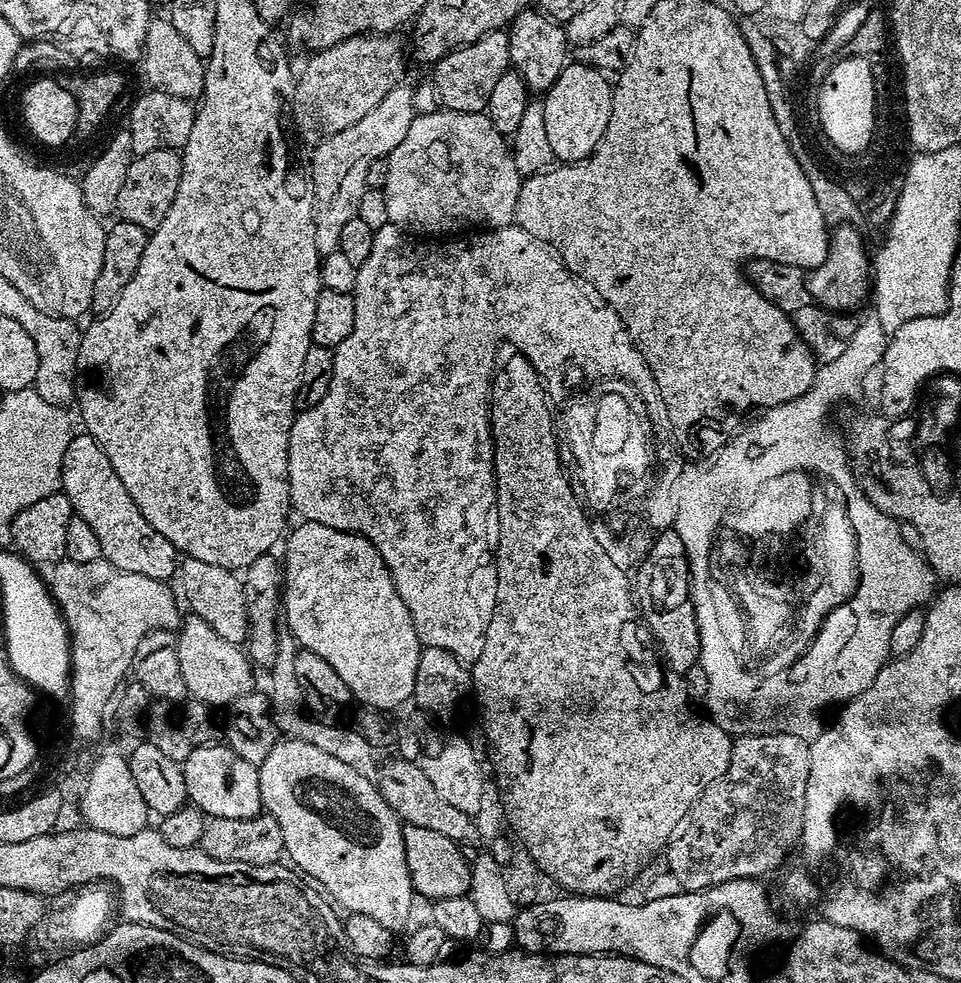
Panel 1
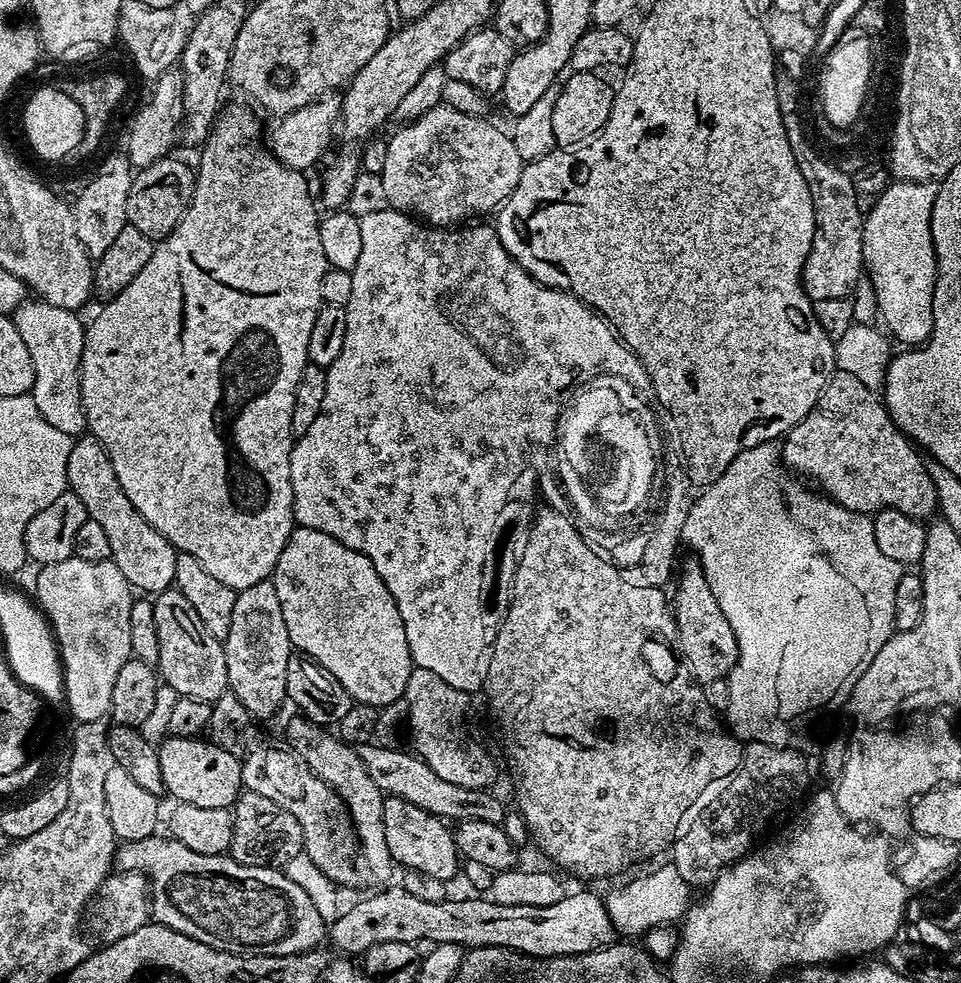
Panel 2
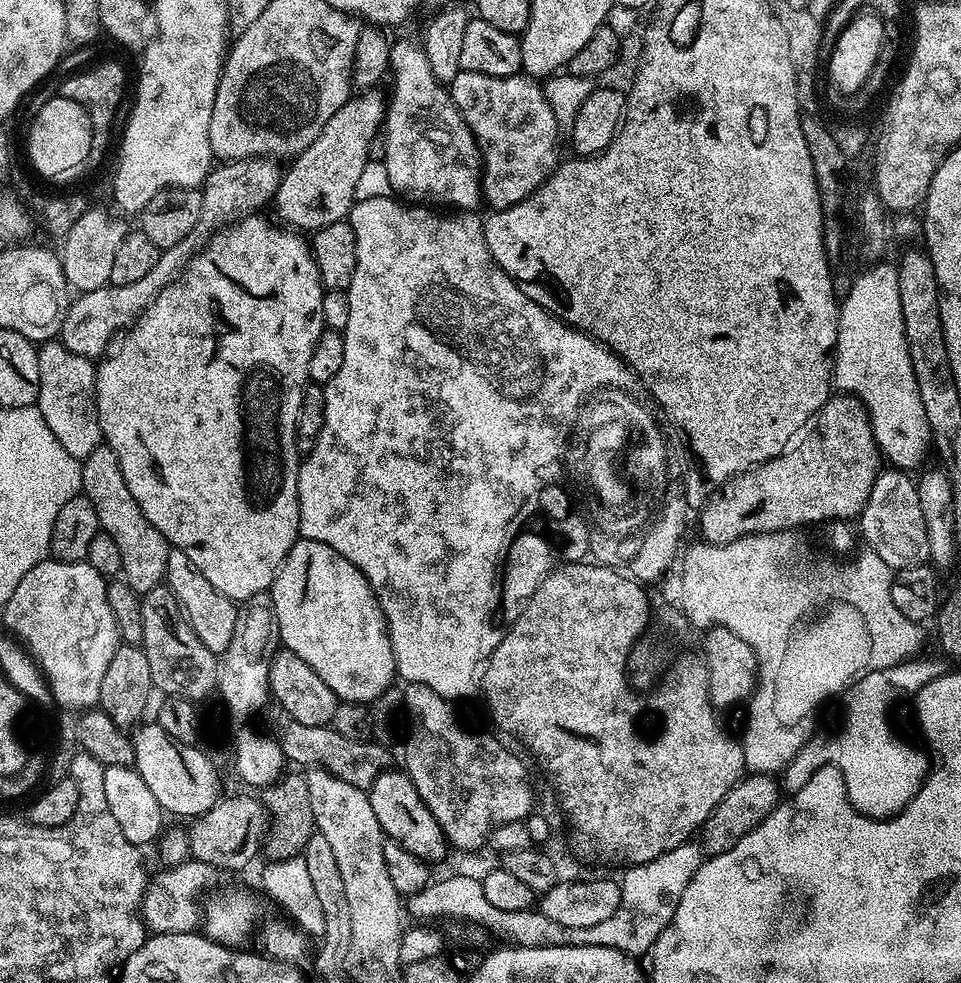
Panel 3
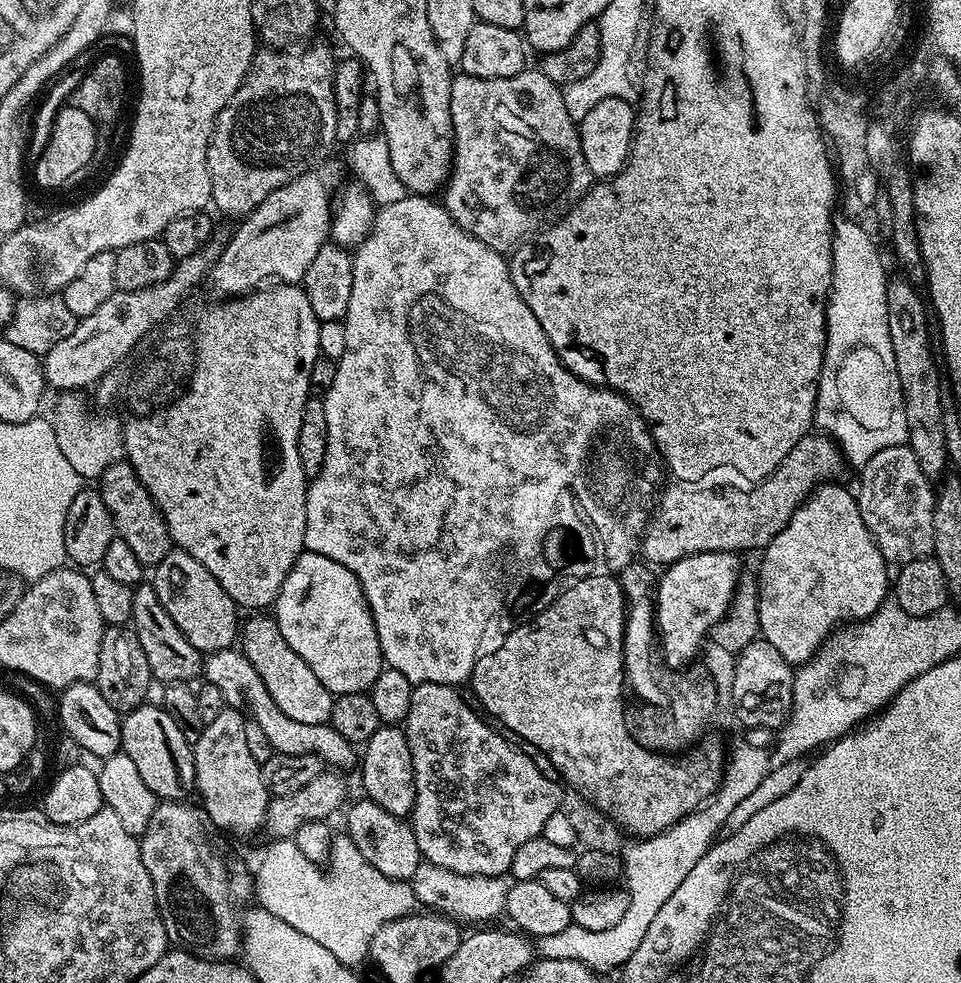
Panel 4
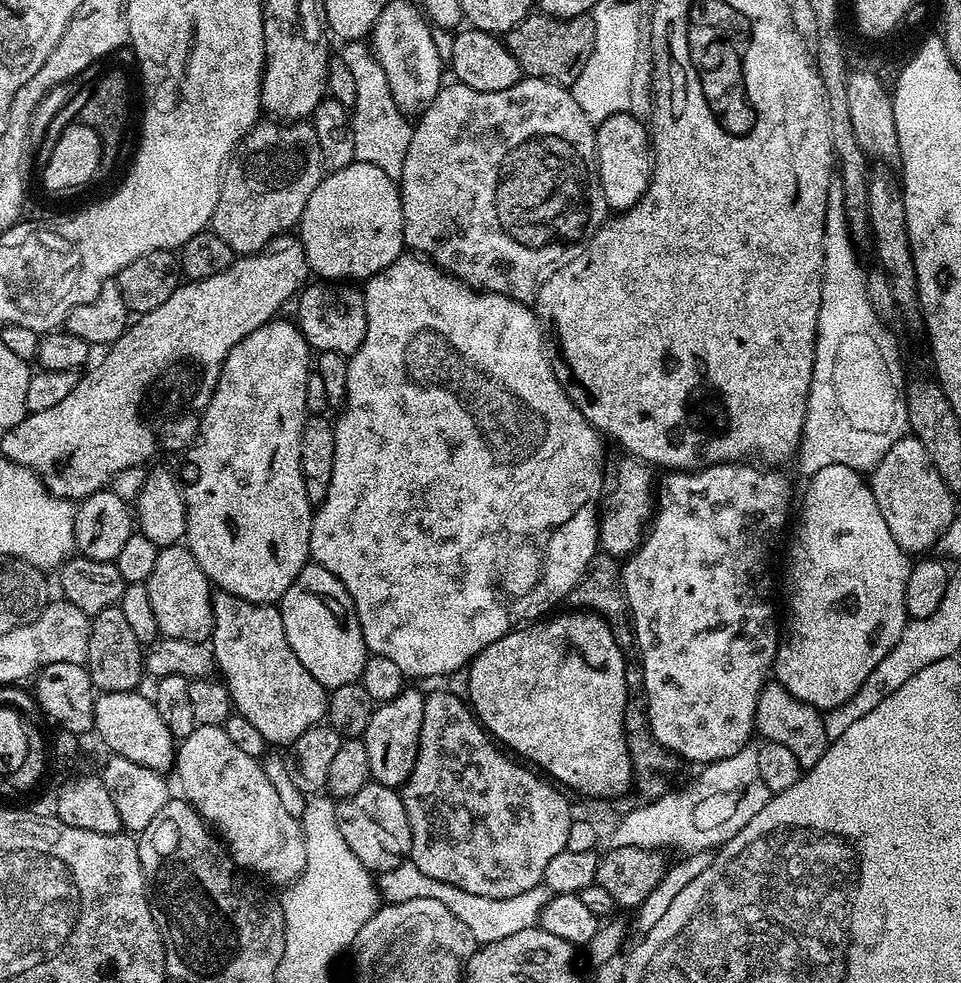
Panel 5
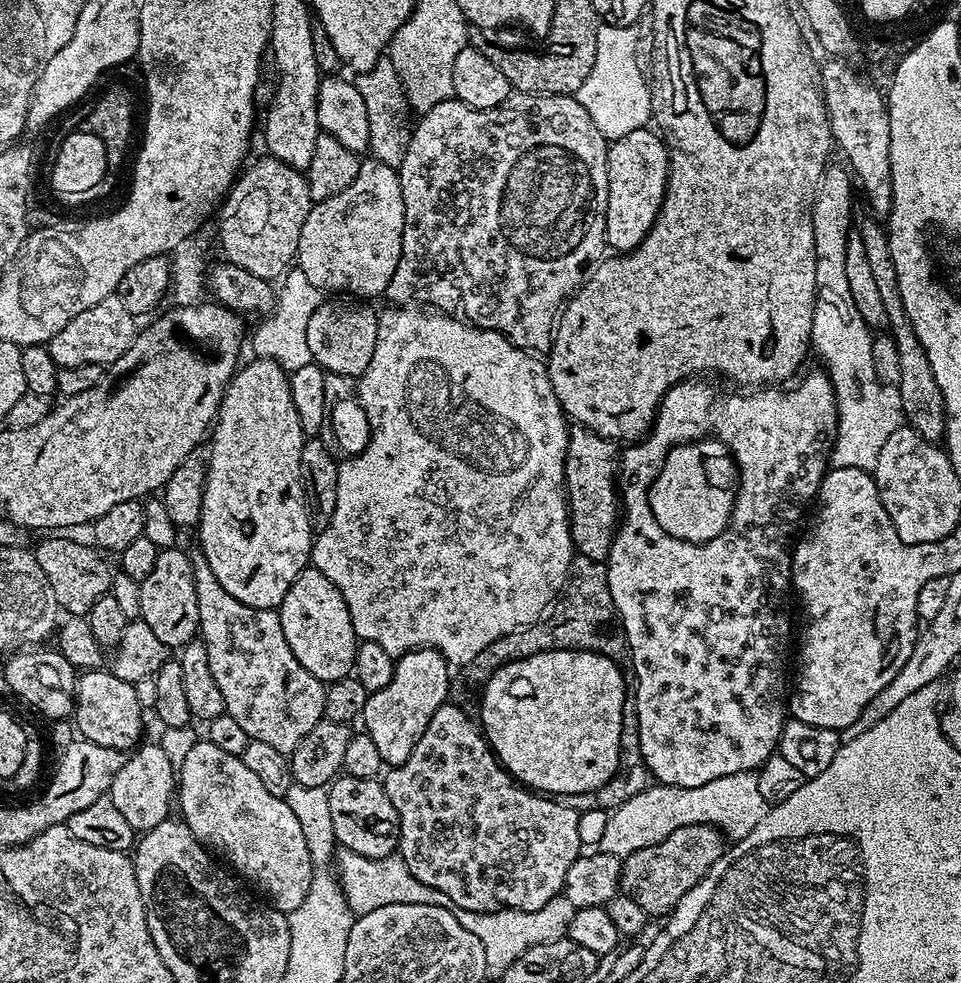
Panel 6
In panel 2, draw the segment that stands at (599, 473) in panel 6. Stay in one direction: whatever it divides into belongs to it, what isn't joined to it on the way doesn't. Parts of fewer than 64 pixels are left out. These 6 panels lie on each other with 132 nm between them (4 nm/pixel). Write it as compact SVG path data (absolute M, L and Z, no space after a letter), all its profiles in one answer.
M841 370L833 372L814 410L810 410L805 420L791 428L786 439L788 441L782 444L783 463L801 477L813 476L825 488L820 487L829 499L851 512L875 514L881 508L893 508L914 520L923 521L924 516L931 517L931 512L937 511L935 484L928 473L925 457L892 421L877 391L868 388L865 382L860 382L850 373Z

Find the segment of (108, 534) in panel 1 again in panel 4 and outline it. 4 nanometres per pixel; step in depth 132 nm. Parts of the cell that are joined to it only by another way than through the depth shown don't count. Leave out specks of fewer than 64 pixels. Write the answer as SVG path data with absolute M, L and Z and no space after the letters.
M120 459L111 464L98 479L98 491L102 502L110 510L110 518L116 527L116 535L122 542L127 542L130 550L145 566L155 566L166 558L166 554L174 547L172 535L146 486L138 478L127 459Z

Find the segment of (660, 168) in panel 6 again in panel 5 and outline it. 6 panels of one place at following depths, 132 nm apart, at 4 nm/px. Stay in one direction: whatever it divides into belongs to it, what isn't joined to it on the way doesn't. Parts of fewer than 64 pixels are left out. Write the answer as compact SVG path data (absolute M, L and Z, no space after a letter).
M631 111L619 112L595 125L596 169L600 175L600 185L609 209L632 208L644 196L652 177L652 149L650 132L640 120L632 117Z

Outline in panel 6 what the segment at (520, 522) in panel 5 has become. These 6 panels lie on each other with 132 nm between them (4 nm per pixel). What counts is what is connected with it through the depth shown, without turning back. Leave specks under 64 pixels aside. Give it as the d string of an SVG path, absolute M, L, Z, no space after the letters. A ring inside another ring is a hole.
M388 306L385 312L381 311L379 313L379 318L378 342L374 346L374 358L370 358L370 366L366 366L364 373L358 377L360 401L366 410L366 418L370 422L370 438L368 439L366 450L362 450L358 456L347 457L340 464L338 502L334 506L334 514L332 515L332 521L328 523L327 531L315 537L312 545L311 563L318 570L322 570L322 574L326 574L326 578L330 578L330 582L334 582L334 586L338 586L342 598L346 598L346 606L350 610L350 622L354 626L354 630L360 640L378 642L378 646L382 646L382 650L386 650L386 654L390 654L394 658L399 658L405 652L410 652L414 648L435 648L436 651L444 655L444 659L448 661L449 665L456 666L457 664L457 666L463 666L470 662L470 658L475 658L480 651L486 650L486 646L490 646L490 642L495 642L497 638L502 638L502 634L519 632L522 628L529 628L532 624L541 623L549 615L553 605L557 603L558 597L563 593L570 579L574 549L572 546L572 535L568 529L568 497L564 490L564 459L568 449L568 429L570 424L566 419L564 407L558 402L558 398L552 389L545 361L539 355L522 348L515 348L500 332L491 332L488 328L478 328L475 324L465 322L455 315L445 314L439 310L425 310L420 306ZM344 532L372 533L368 537L364 537L347 536Z

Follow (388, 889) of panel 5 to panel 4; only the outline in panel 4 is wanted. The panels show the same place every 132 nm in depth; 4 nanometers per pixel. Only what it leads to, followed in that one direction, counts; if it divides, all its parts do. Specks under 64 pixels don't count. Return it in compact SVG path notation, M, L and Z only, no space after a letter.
M422 862L418 870L414 870L411 881L412 889L417 901L427 909L437 910L439 913L455 918L457 921L464 920L484 920L480 922L492 922L504 911L506 894L510 887L510 880L507 875L502 876L467 876L466 874L454 874L454 870L442 870L442 866L434 866L427 862Z

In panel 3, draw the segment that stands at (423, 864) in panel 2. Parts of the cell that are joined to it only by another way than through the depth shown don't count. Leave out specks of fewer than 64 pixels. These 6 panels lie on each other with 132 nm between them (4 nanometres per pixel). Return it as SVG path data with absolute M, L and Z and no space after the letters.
M385 770L379 772L374 778L372 787L367 789L370 798L370 806L374 809L374 816L380 823L380 831L391 843L402 846L402 850L410 850L418 858L435 862L450 852L450 845L445 840L438 822L434 822L434 816L422 802L414 782L403 770Z

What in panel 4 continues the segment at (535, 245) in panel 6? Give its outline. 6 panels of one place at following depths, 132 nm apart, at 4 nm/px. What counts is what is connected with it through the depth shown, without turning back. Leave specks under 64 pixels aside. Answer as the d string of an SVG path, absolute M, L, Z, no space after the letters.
M525 70L514 74L514 78L453 75L450 118L452 172L442 188L443 208L452 215L454 222L458 222L458 226L462 226L462 230L486 242L486 246L495 252L504 254L515 249L517 244L532 231L535 233L549 219L547 216L563 200L565 205L575 204L594 183L592 171L586 166L586 158L582 158L577 121L572 120L566 110L561 85L555 84L543 71Z

